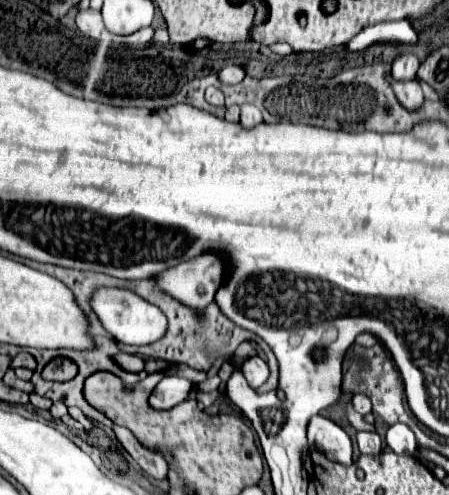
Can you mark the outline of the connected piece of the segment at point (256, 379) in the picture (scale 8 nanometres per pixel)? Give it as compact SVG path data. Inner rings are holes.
M258 356L246 359L240 369L242 369L244 377L248 379L248 385L254 389L258 389L264 383L264 379L268 379L268 375L270 375L268 365L264 365L264 361Z

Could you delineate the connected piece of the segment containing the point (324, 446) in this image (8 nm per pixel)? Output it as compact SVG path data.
M316 415L308 421L308 445L310 449L322 451L330 461L338 461L344 465L353 462L353 447L348 433L338 427L332 419Z

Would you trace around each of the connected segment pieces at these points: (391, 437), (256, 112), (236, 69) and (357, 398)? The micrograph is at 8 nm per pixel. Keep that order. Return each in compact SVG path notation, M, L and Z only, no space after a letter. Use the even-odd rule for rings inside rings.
M392 425L388 429L388 445L398 455L412 455L416 451L416 439L408 425Z
M250 103L240 105L240 123L244 127L250 129L250 127L258 125L260 121L262 121L262 113L260 113L260 109L256 105L250 105Z
M228 65L228 67L224 67L220 71L220 81L226 83L226 85L230 85L230 83L236 85L236 83L240 83L244 79L244 75L246 75L244 67L240 67L240 65Z
M354 395L354 397L352 397L352 405L354 405L354 409L356 409L360 415L368 415L368 413L372 411L372 403L370 403L368 397L364 397L364 395Z

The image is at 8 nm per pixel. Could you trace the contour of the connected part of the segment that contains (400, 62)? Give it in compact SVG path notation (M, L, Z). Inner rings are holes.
M400 53L394 57L392 61L392 77L398 81L406 81L406 79L414 79L416 71L418 71L420 59L414 53Z

